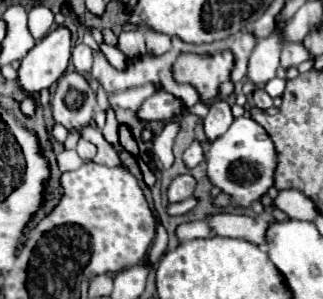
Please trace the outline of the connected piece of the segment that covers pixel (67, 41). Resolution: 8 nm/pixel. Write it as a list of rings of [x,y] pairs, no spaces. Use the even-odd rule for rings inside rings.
[[[56,27],[44,39],[40,39],[18,69],[18,83],[32,95],[52,87],[66,71],[70,61],[72,33],[68,27]]]

